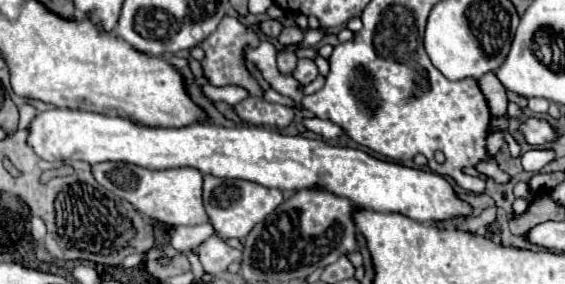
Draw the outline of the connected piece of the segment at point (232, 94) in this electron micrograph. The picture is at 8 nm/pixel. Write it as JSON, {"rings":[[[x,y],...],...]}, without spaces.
{"rings":[[[202,84],[202,92],[208,100],[212,102],[226,102],[226,104],[238,104],[242,102],[248,92],[244,88],[238,88],[238,86],[224,86],[224,88],[216,88],[216,86],[210,86],[210,84]]]}

